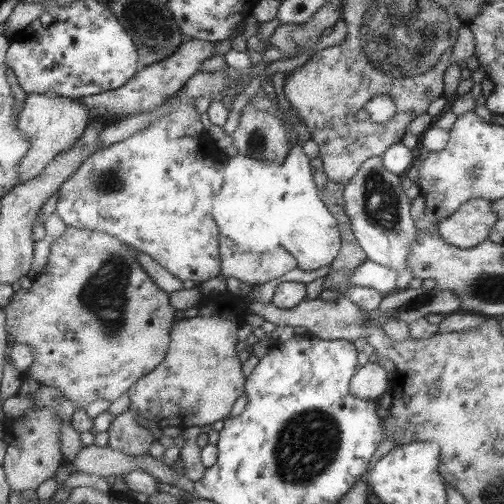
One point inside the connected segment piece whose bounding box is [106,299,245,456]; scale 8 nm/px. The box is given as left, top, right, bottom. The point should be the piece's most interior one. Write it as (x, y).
(198, 380)

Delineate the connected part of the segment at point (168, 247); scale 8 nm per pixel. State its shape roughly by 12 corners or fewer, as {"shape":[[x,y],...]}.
{"shape":[[194,103],[99,148],[54,214],[220,277],[228,157]]}

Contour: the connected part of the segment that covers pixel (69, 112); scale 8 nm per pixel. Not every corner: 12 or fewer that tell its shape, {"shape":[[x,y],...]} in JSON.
{"shape":[[27,93],[19,132],[31,148],[19,184],[71,148],[89,120],[85,104]]}

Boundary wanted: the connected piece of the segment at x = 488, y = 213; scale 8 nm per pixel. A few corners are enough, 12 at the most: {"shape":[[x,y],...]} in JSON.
{"shape":[[473,197],[435,230],[451,246],[489,239],[497,219],[489,199]]}

